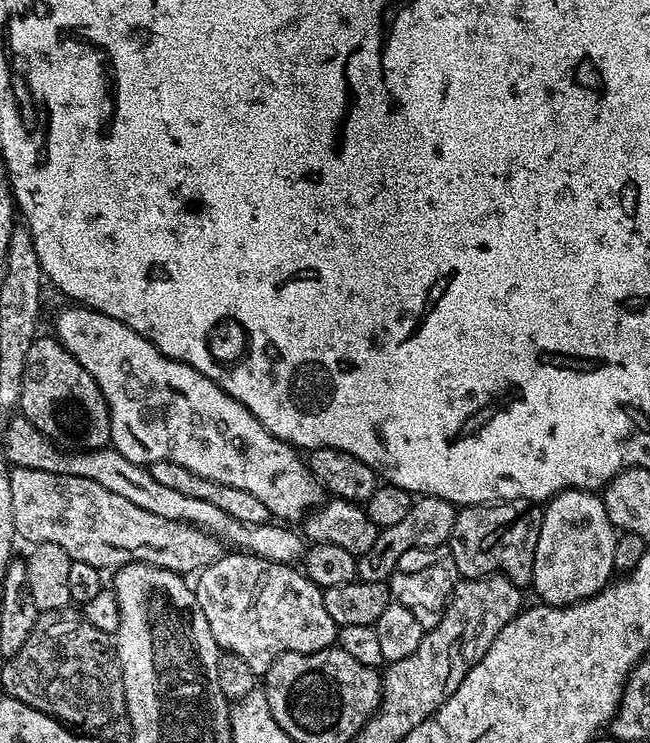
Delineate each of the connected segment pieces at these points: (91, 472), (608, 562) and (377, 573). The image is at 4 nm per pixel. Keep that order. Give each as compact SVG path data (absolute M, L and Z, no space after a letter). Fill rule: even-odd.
M16 414L3 425L4 452L9 465L30 470L46 470L50 474L66 474L78 478L90 478L90 482L98 482L98 486L106 486L110 494L119 494L126 502L134 502L134 506L142 506L150 514L158 514L158 518L170 518L183 524L192 524L208 532L217 540L233 549L247 552L249 556L266 558L279 564L299 565L306 551L306 540L295 527L285 526L280 522L266 524L247 524L238 522L238 518L230 518L226 510L218 510L211 502L202 502L202 498L190 498L190 494L182 494L179 490L170 490L170 486L162 486L157 482L143 464L130 462L116 448L111 446L99 448L93 452L65 450L57 446L22 414Z
M570 488L560 492L543 505L542 530L534 550L531 591L540 595L545 604L563 606L577 604L598 594L617 571L614 550L618 539L606 514L603 499L596 492Z
M420 496L413 499L412 508L402 522L379 529L374 546L370 546L366 554L356 557L357 577L366 582L383 584L391 577L392 571L398 566L398 558L402 558L406 550L445 547L452 536L457 511L457 505L437 496Z

